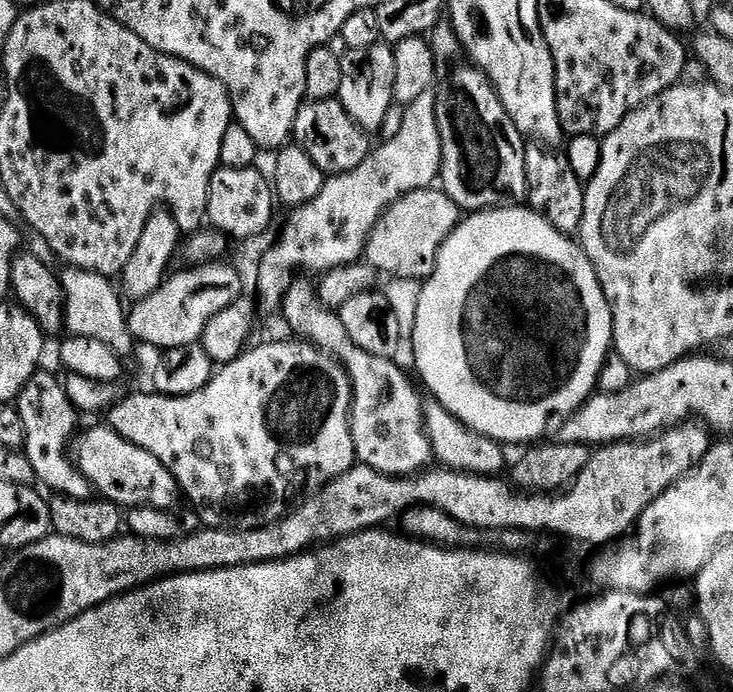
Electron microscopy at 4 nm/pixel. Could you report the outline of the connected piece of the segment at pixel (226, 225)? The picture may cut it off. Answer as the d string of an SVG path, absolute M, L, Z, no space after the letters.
M256 166L242 170L219 167L210 178L207 223L233 241L252 240L262 235L272 224L272 211L278 208L269 177L258 169Z

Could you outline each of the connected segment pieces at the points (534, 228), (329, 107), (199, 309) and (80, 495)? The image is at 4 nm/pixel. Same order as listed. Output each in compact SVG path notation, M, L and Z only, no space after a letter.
M501 206L491 210L485 210L483 212L474 212L465 215L461 219L460 223L457 224L456 228L446 238L446 242L441 246L440 253L436 259L436 268L432 272L432 275L427 280L423 281L422 287L424 288L420 292L420 297L416 300L416 325L412 328L412 352L416 355L416 368L420 371L419 379L424 379L423 387L429 388L432 391L431 395L440 403L442 406L446 406L446 410L450 410L450 414L454 414L459 418L466 426L470 426L478 434L488 436L492 440L503 442L505 445L509 444L524 444L527 445L529 442L536 442L541 439L540 436L548 428L548 423L551 422L555 416L559 418L567 418L572 413L579 410L579 408L586 403L589 396L593 395L597 391L598 382L600 378L600 372L603 370L604 364L607 362L609 353L613 351L614 345L612 343L612 311L608 305L608 300L604 296L602 286L598 282L596 277L596 271L594 266L590 262L590 258L585 254L584 249L580 247L579 243L571 235L560 232L554 226L550 226L550 222L546 222L539 214L533 212L531 207L528 206Z
M308 100L301 104L298 110L298 118L292 127L295 143L300 145L310 158L314 158L314 166L326 174L339 174L341 172L353 172L368 156L370 151L369 133L359 128L346 114L342 102L334 100Z
M228 262L192 266L187 270L189 272L173 271L150 298L131 305L127 321L136 342L153 343L163 350L195 344L206 330L206 322L210 322L218 310L226 310L226 306L239 300L245 291L239 270L231 268Z
M47 370L34 373L20 392L18 407L26 425L26 442L22 450L30 458L30 466L34 466L37 481L41 485L44 483L49 493L79 500L89 499L94 492L92 484L80 473L70 455L70 445L78 432L78 413L66 394L63 379Z

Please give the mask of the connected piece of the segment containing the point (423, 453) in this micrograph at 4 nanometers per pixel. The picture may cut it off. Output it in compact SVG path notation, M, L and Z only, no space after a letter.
M293 279L284 299L282 317L292 331L289 333L336 357L348 371L352 380L350 423L357 461L387 476L414 476L417 472L425 471L433 463L434 457L428 436L424 433L426 400L420 397L421 389L417 381L412 381L396 365L395 359L378 358L356 347L350 334L346 334L346 326L342 326L339 315L321 302L317 285L308 280L311 279Z

